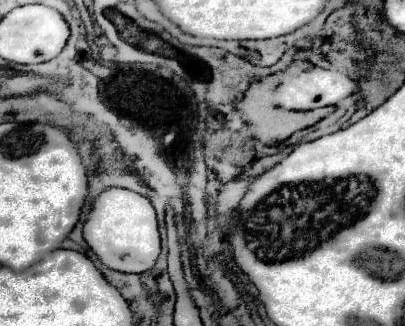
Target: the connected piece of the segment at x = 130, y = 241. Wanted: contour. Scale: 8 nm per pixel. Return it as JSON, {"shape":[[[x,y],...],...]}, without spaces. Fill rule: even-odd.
{"shape":[[[107,188],[95,198],[83,224],[83,238],[99,260],[117,272],[145,272],[153,268],[161,250],[155,208],[147,198],[125,188]]]}

